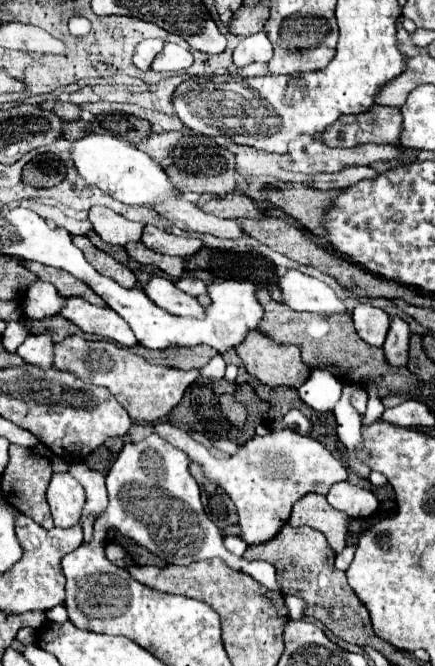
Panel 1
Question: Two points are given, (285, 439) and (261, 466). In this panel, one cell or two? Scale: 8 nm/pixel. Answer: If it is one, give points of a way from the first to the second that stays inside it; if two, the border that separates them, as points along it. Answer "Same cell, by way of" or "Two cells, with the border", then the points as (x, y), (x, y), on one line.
Same cell, by way of (273, 453)

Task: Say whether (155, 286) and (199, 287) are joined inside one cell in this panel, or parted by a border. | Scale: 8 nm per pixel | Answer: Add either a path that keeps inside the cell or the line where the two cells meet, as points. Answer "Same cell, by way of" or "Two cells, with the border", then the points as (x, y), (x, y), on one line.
Two cells, with the border (174, 280), (174, 285), (177, 288), (179, 288), (179, 290), (186, 292), (187, 294), (189, 294), (189, 296), (196, 297)

